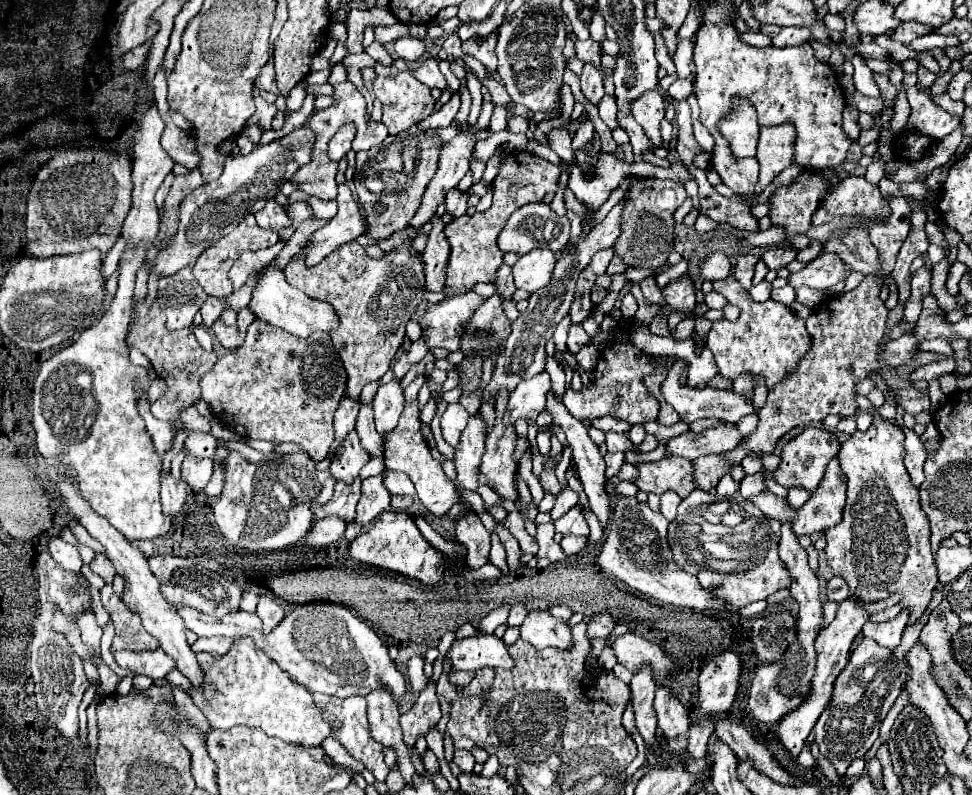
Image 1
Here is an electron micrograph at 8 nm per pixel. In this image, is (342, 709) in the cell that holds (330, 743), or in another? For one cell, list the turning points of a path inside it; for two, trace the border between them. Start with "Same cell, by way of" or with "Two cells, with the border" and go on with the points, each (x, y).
Two cells, with the border (333, 736), (338, 739), (354, 759), (361, 761), (365, 765), (366, 773)

